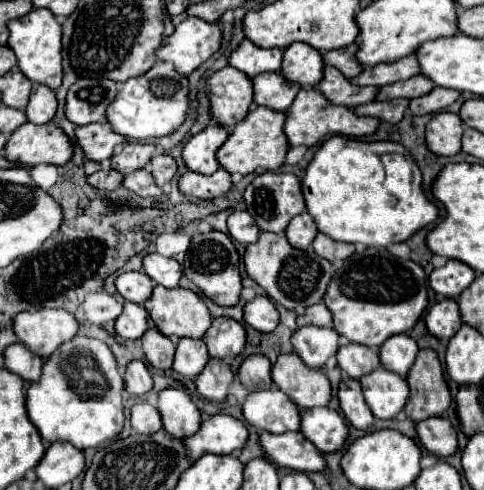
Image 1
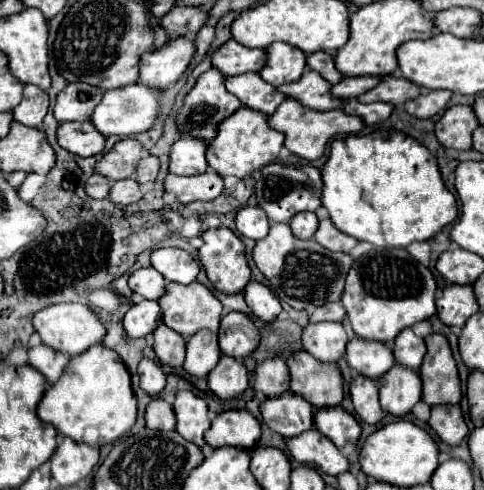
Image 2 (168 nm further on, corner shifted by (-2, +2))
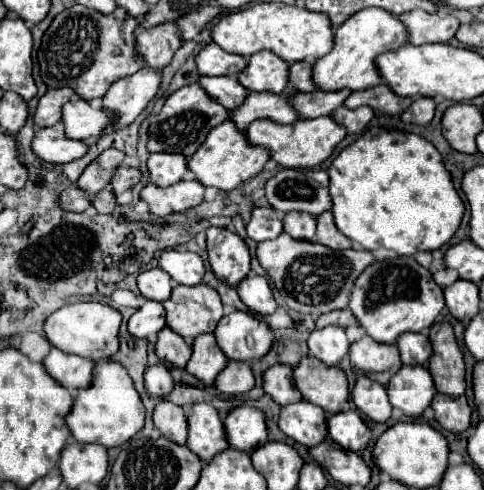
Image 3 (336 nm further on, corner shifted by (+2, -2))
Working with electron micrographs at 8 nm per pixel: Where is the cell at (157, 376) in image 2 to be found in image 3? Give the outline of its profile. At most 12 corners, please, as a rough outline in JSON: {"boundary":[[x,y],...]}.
{"boundary":[[165,364],[149,366],[143,374],[151,398],[167,398],[173,378]]}

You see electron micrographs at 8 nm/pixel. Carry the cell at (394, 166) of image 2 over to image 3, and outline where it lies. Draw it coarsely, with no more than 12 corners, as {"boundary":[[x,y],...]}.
{"boundary":[[369,128],[329,166],[365,250],[443,246],[465,206],[417,134]]}

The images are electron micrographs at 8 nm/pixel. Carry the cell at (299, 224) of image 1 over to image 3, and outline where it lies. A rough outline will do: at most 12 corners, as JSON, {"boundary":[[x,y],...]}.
{"boundary":[[287,212],[283,228],[295,240],[315,242],[315,216]]}

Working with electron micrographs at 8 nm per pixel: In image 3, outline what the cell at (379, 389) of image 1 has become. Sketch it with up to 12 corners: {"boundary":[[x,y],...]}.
{"boundary":[[403,366],[387,384],[389,402],[421,416],[435,396],[427,368]]}

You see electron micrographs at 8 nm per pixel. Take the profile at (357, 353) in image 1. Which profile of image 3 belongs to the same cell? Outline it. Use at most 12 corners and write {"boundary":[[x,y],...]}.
{"boundary":[[369,336],[353,342],[349,360],[355,374],[379,384],[401,368],[395,344]]}

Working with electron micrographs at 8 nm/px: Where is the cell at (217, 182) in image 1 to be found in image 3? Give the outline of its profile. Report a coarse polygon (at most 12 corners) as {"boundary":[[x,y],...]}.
{"boundary":[[197,180],[167,188],[147,184],[141,198],[155,216],[183,212],[203,202]]}

